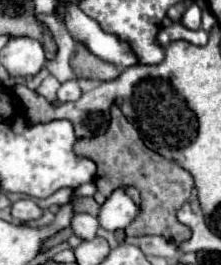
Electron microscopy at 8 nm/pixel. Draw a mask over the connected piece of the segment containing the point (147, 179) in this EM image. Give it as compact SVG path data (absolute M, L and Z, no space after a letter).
M111 104L111 124L107 132L91 138L89 142L77 142L75 154L79 154L81 158L91 158L97 164L95 200L99 204L103 204L107 194L111 194L117 186L135 186L141 192L141 200L143 200L141 214L135 220L133 236L159 234L175 240L183 240L189 236L189 230L177 222L177 210L189 200L189 194L193 190L191 174L183 170L177 162L171 162L161 154L149 150L143 144L135 126L127 122L127 118L123 118L117 104Z

